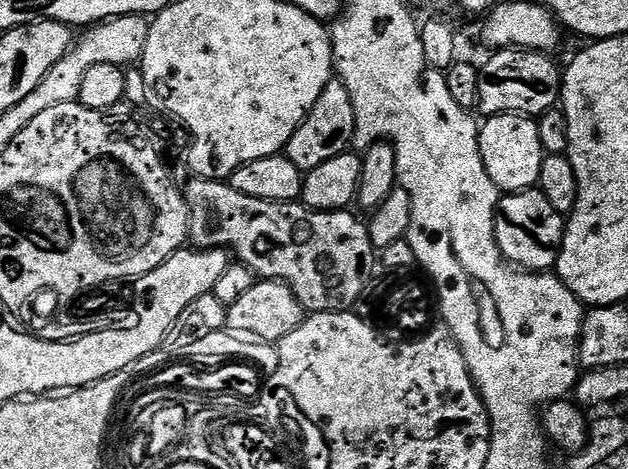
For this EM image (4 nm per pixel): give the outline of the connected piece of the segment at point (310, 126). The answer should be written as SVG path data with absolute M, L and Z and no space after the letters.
M331 78L328 85L324 85L324 93L312 105L308 117L292 133L292 137L285 145L284 153L303 173L316 169L316 165L324 165L324 161L332 161L332 157L347 154L350 142L358 131L358 113L355 110L352 97L342 83L341 78Z

